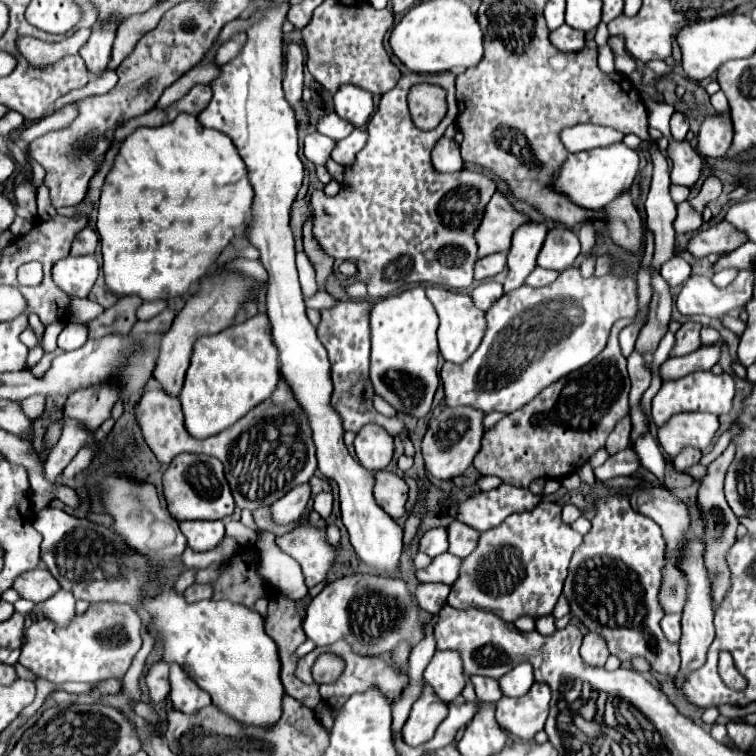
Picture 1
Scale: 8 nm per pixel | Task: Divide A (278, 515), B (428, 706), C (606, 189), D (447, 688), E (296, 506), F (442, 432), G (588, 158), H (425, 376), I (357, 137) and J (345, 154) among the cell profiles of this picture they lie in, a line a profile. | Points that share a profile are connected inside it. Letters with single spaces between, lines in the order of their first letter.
A E
B
C G
D
F
H
I J

